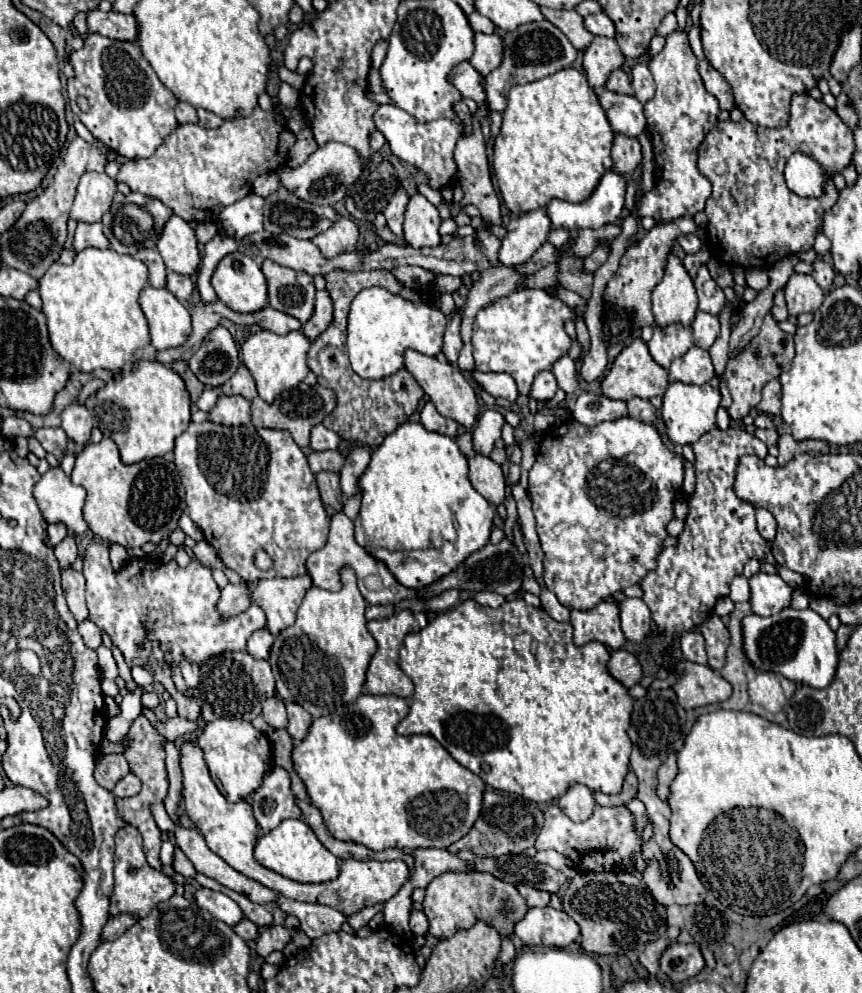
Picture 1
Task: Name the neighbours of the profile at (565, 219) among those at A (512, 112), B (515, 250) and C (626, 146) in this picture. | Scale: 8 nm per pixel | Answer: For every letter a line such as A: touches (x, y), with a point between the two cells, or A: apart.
A: touches (584, 199)
B: touches (548, 219)
C: touches (618, 173)

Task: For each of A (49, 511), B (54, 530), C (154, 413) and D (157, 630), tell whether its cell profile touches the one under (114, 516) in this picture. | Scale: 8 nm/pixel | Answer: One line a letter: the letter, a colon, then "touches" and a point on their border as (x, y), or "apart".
A: touches (84, 501)
B: apart
C: touches (121, 458)
D: touches (103, 540)

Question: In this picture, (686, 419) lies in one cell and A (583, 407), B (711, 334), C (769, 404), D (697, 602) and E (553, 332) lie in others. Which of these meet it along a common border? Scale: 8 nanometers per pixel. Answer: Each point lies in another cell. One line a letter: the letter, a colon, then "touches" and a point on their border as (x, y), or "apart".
A: apart
B: apart
C: apart
D: touches (703, 434)
E: apart

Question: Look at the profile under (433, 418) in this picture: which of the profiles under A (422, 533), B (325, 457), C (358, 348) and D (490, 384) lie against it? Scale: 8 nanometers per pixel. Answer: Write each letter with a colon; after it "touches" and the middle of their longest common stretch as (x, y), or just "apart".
A: touches (435, 431)
B: apart
C: apart
D: apart

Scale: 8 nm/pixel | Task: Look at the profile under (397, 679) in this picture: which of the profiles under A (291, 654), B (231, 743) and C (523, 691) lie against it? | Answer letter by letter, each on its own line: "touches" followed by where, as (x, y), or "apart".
A: touches (373, 654)
B: apart
C: touches (398, 657)

